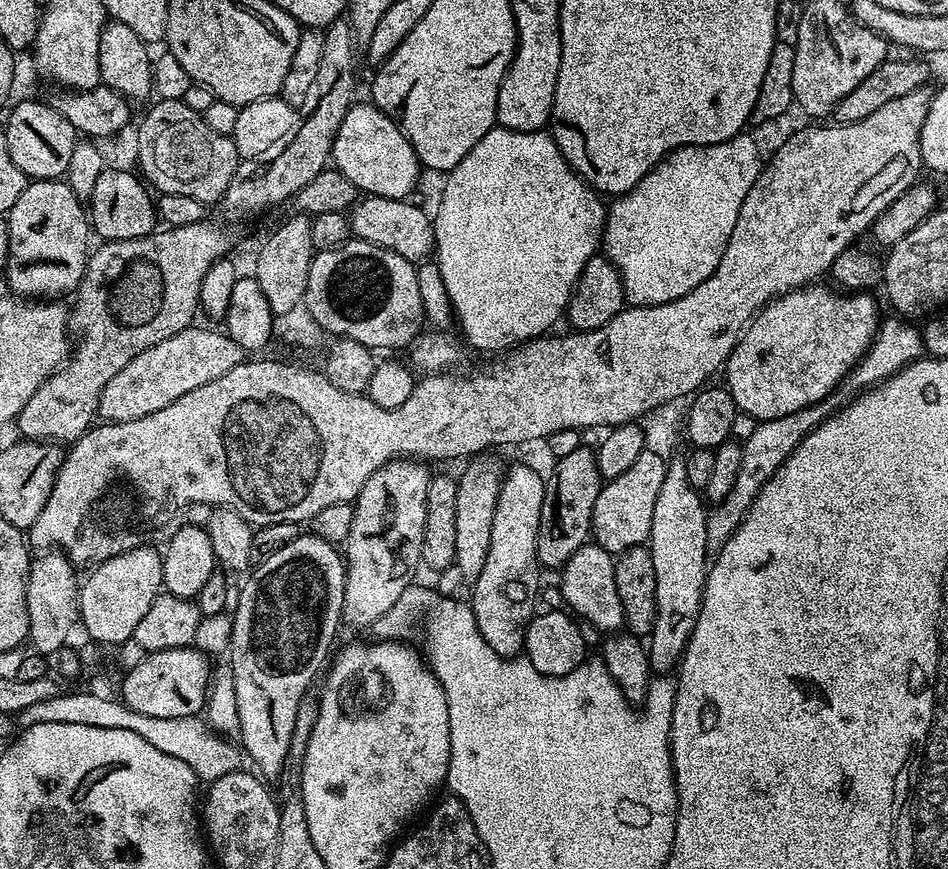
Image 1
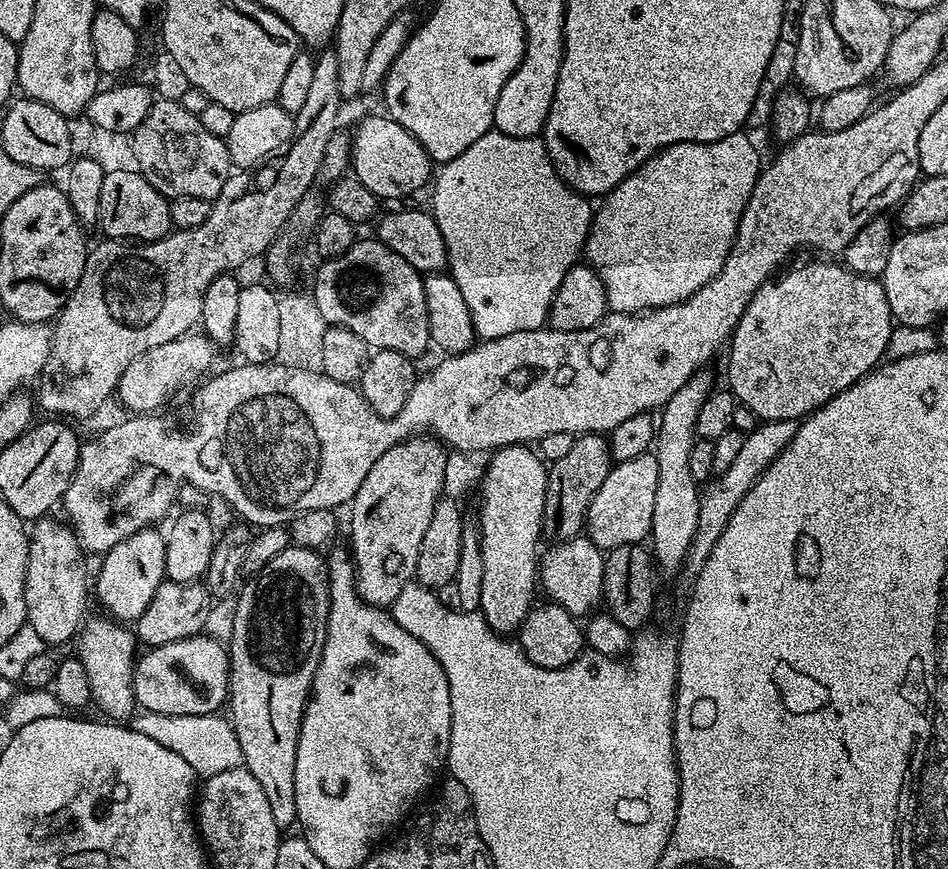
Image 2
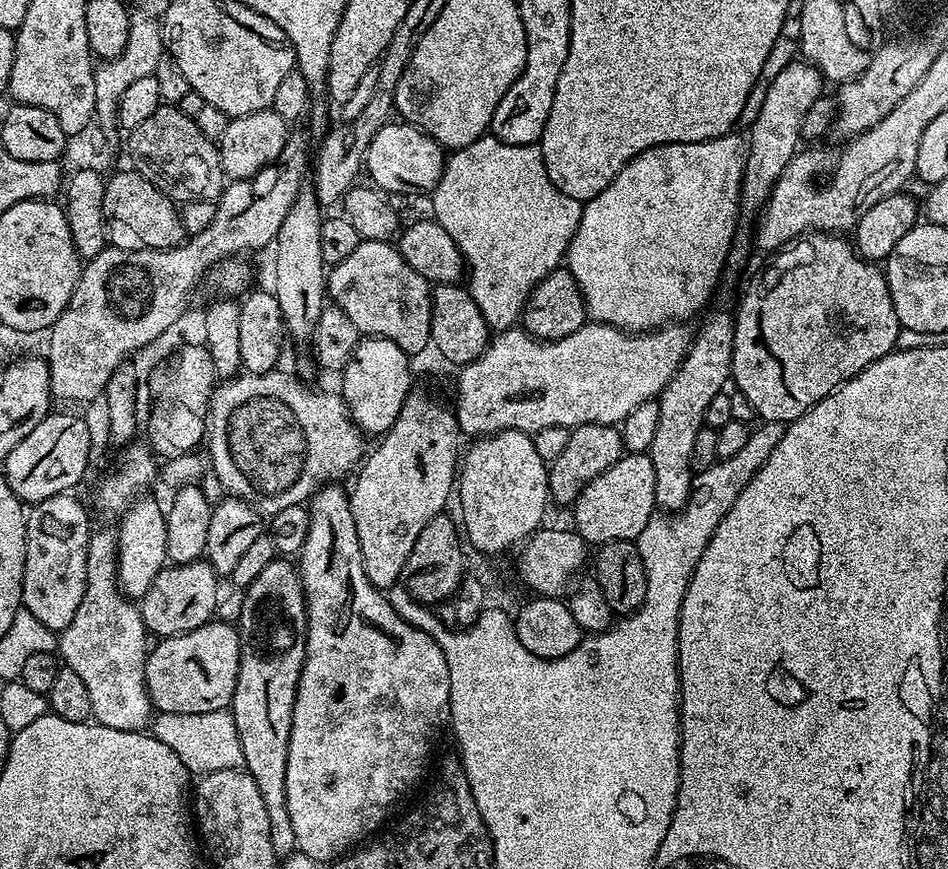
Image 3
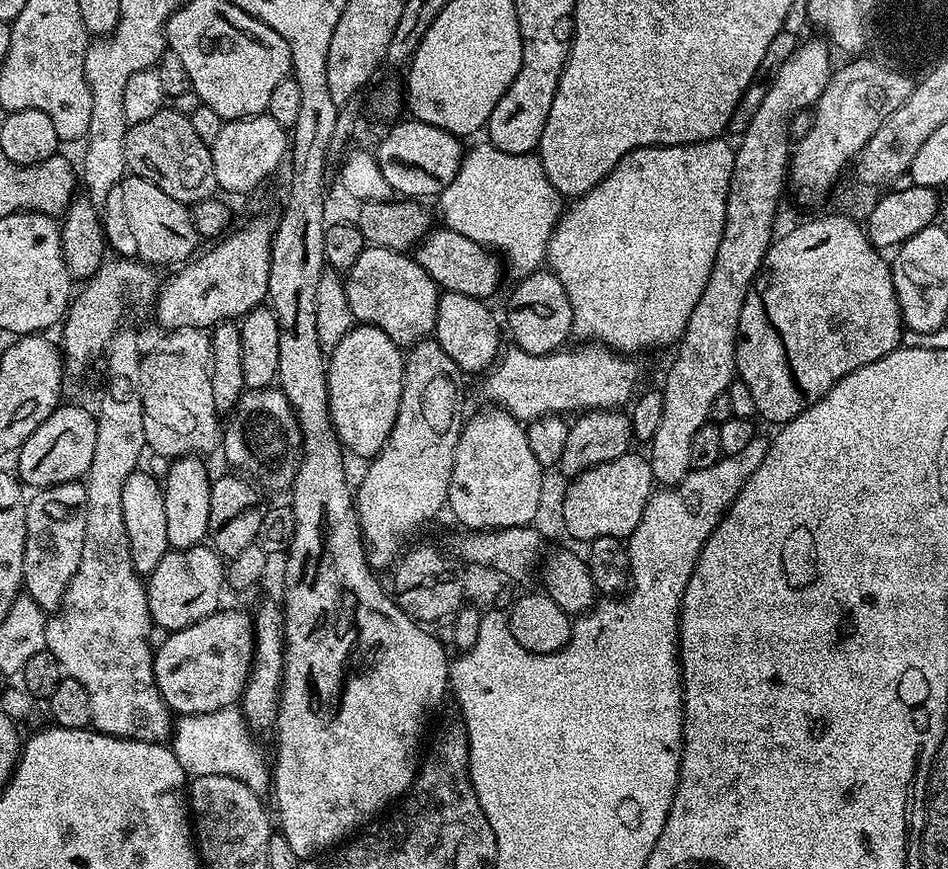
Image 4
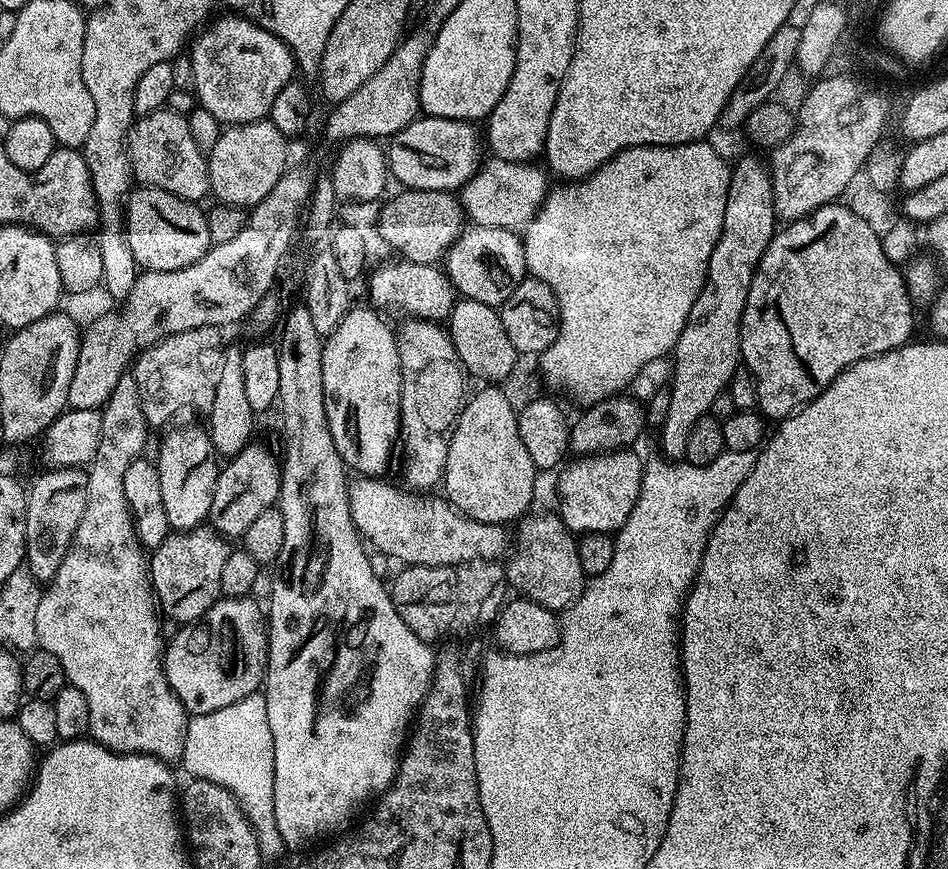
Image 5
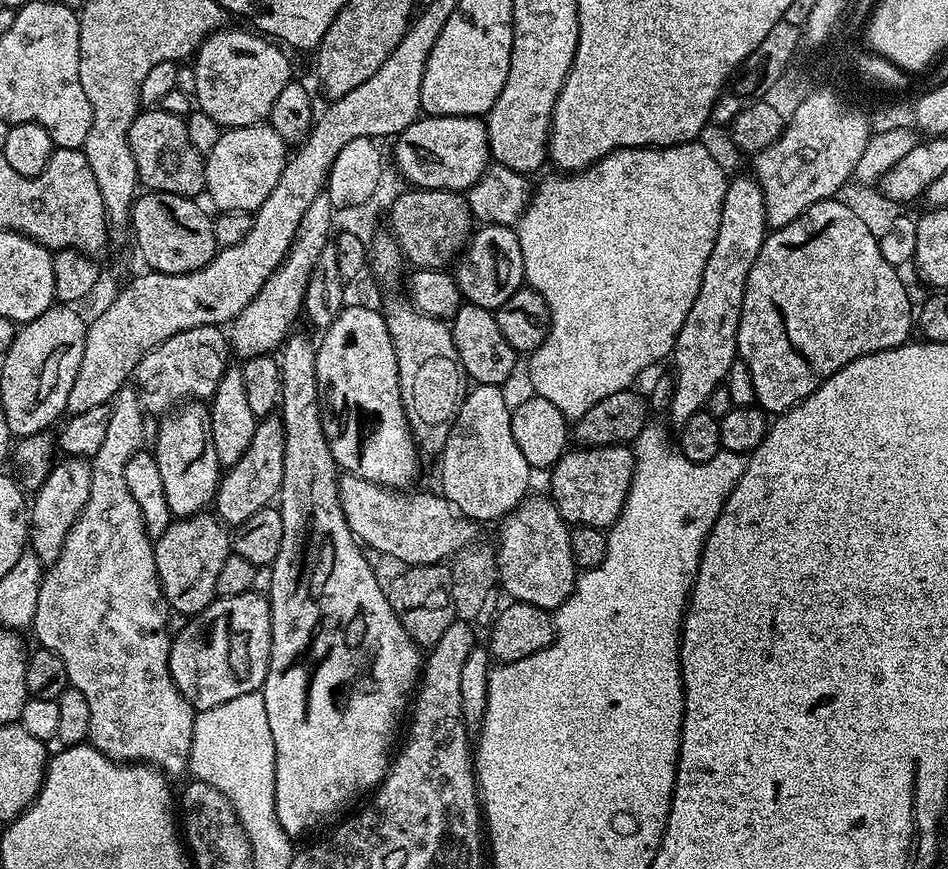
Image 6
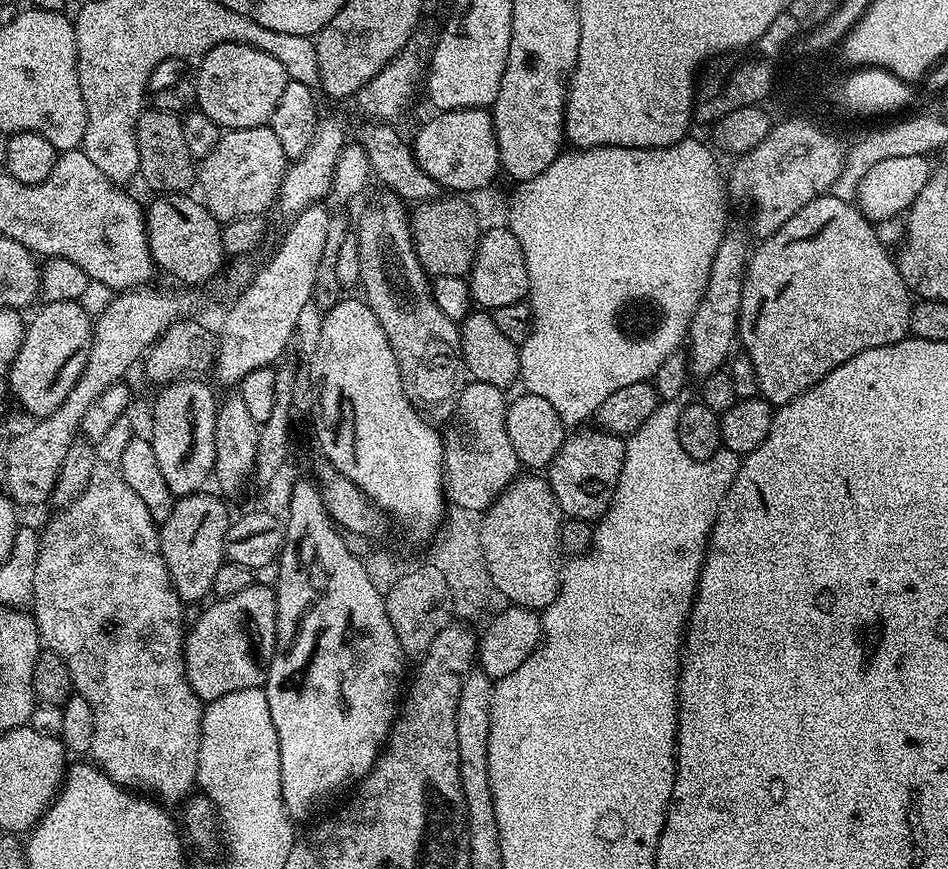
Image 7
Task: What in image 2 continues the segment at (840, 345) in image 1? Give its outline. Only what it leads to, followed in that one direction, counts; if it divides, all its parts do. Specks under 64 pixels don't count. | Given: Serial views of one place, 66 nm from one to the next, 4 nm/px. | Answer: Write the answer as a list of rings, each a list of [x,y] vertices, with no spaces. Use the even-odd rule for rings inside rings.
[[[820,258],[824,260],[808,260],[805,264],[796,264],[789,272],[781,271],[775,278],[769,279],[752,296],[752,301],[746,306],[738,326],[732,331],[732,339],[728,352],[728,384],[733,396],[739,403],[748,407],[761,421],[766,420],[794,420],[810,415],[821,408],[830,398],[834,398],[842,390],[846,390],[851,384],[857,384],[861,378],[867,376],[873,368],[877,367],[885,359],[888,343],[892,337],[894,321],[890,302],[886,302],[886,290],[883,283],[875,276],[860,276],[845,268],[843,263],[832,258]]]

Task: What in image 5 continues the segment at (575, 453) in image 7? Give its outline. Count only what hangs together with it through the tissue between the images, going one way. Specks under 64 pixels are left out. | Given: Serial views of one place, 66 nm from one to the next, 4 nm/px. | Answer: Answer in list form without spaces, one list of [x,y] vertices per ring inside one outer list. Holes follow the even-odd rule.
[[[636,450],[601,452],[599,456],[581,456],[573,461],[573,464],[563,465],[556,484],[556,492],[560,495],[560,521],[573,534],[619,532],[638,502],[645,461],[640,460]]]

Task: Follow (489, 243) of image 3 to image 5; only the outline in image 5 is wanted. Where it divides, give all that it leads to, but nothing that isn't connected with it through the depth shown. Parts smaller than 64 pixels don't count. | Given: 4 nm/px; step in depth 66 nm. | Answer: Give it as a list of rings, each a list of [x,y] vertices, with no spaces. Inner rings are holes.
[[[485,159],[459,193],[458,199],[464,216],[481,228],[520,230],[531,224],[536,213],[544,207],[545,197],[550,191],[545,169],[535,168],[536,166],[532,162],[519,164],[509,160]]]

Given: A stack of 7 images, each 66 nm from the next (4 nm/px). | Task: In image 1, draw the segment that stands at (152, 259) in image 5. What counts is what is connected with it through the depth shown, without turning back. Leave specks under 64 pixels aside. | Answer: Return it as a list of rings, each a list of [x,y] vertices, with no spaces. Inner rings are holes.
[[[105,167],[104,172],[98,174],[98,182],[86,201],[86,208],[90,213],[91,231],[95,235],[97,232],[101,241],[142,238],[150,235],[157,227],[158,213],[153,193],[146,187],[145,181],[133,172]]]

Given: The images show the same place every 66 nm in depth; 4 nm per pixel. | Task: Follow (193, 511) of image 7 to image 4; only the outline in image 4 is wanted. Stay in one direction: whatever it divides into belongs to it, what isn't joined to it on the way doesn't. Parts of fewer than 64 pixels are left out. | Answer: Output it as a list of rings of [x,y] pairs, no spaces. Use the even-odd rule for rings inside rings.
[[[204,542],[195,544],[192,548],[170,550],[162,558],[162,562],[158,562],[158,566],[154,566],[154,570],[147,573],[146,587],[148,609],[152,615],[152,623],[157,629],[164,628],[165,633],[170,633],[180,628],[189,628],[221,607],[220,591],[225,591],[226,588],[226,560]]]

